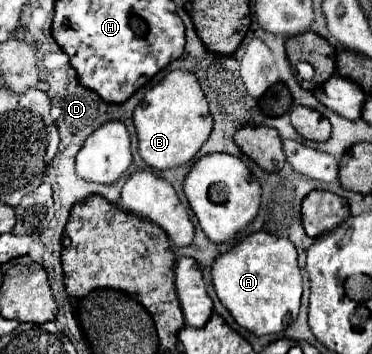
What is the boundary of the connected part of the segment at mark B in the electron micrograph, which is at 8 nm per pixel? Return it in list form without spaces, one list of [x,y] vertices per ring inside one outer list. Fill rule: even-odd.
[[[171,71],[161,83],[149,89],[135,107],[133,123],[139,139],[141,159],[157,171],[175,169],[189,163],[211,135],[211,115],[197,77],[189,71]]]

